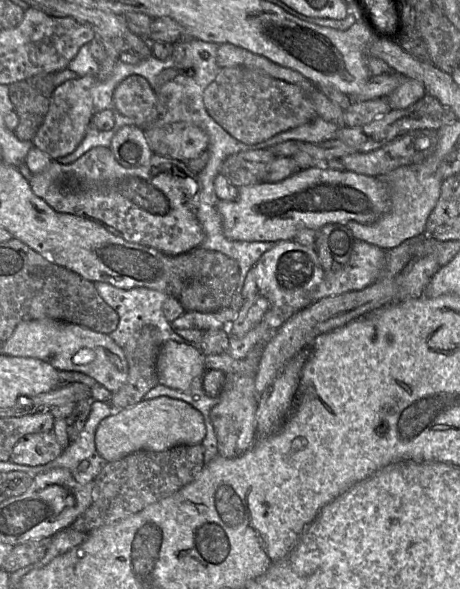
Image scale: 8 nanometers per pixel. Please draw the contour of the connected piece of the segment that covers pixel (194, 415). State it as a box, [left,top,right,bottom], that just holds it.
[95,396,205,462]

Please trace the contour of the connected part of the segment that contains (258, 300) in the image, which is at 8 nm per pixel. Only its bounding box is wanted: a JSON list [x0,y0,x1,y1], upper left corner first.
[223,294,269,338]

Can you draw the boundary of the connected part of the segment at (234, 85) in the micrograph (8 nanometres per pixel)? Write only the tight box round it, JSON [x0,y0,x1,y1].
[203,67,316,144]

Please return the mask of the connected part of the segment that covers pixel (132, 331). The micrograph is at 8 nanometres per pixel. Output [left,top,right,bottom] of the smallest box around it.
[93,282,171,348]

